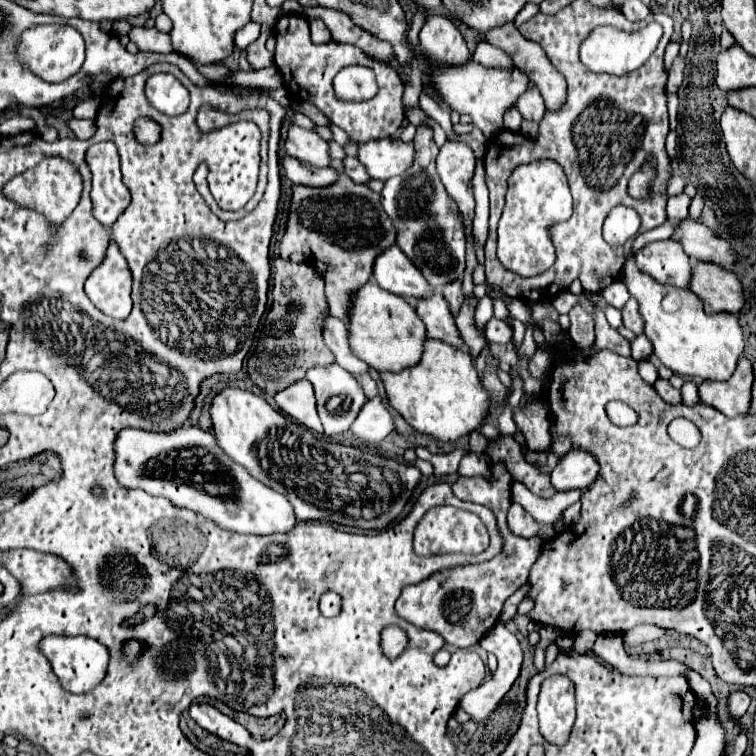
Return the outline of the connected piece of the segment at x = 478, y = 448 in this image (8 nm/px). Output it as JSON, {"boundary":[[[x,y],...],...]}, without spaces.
{"boundary":[[[473,431],[469,435],[469,451],[473,451],[473,453],[483,453],[485,447],[487,447],[487,443],[489,443],[487,437],[481,435],[479,431]]]}

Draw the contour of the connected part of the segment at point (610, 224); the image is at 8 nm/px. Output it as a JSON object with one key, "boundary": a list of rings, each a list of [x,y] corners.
{"boundary":[[[617,205],[611,209],[603,223],[603,237],[611,245],[623,245],[627,239],[633,239],[639,229],[639,215],[631,207]]]}

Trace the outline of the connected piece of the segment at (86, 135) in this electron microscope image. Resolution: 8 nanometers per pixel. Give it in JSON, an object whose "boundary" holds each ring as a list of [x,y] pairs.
{"boundary":[[[72,118],[68,122],[68,126],[74,132],[75,136],[80,140],[90,139],[96,132],[97,127],[92,119],[76,119]]]}

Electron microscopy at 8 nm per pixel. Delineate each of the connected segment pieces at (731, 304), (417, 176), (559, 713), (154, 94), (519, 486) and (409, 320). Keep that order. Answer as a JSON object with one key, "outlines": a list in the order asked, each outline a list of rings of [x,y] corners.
{"outlines":[[[[695,261],[691,267],[689,289],[703,301],[707,313],[739,313],[743,307],[743,287],[735,273],[707,261]]],[[[419,127],[415,135],[415,163],[401,175],[401,183],[387,181],[381,191],[381,205],[391,217],[397,231],[397,247],[419,267],[429,287],[443,289],[445,285],[459,281],[465,271],[465,235],[463,221],[455,207],[455,201],[441,187],[435,157],[439,147],[433,141],[431,129]]],[[[551,675],[539,691],[539,730],[546,741],[563,745],[569,739],[575,721],[573,683],[565,675]]],[[[171,73],[151,75],[145,83],[145,95],[149,103],[165,115],[181,115],[189,105],[189,91]]],[[[521,481],[513,483],[513,501],[523,505],[541,525],[553,525],[569,505],[579,501],[579,497],[581,491],[567,491],[567,493],[555,493],[553,497],[545,499],[531,493]]],[[[371,281],[355,291],[349,307],[349,347],[363,359],[369,367],[377,371],[401,371],[419,361],[423,351],[425,327],[417,317],[415,307],[409,305],[403,297],[383,291]]]]}

